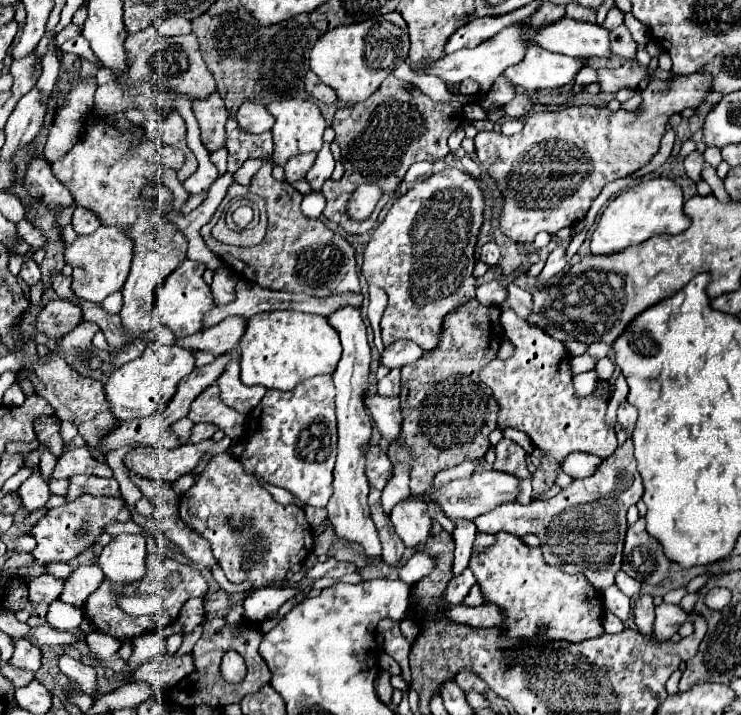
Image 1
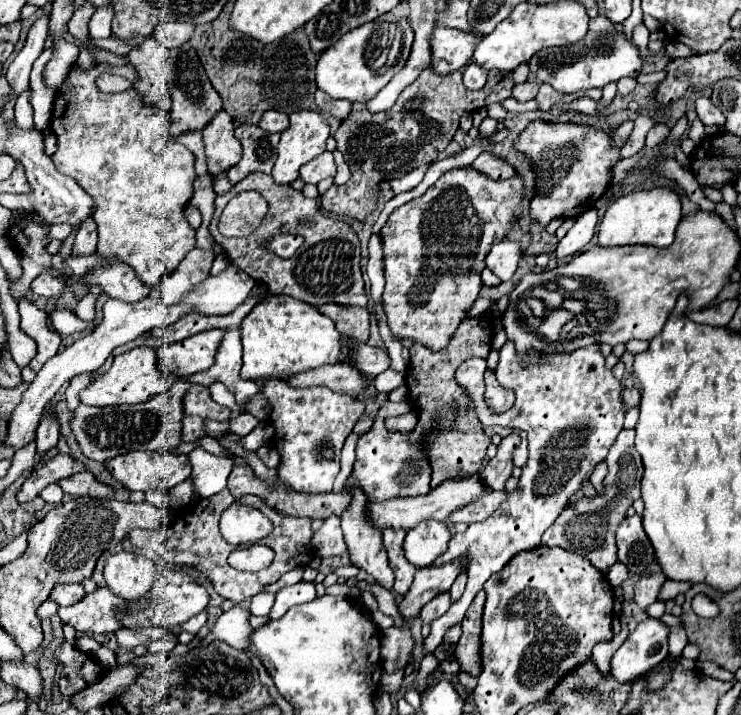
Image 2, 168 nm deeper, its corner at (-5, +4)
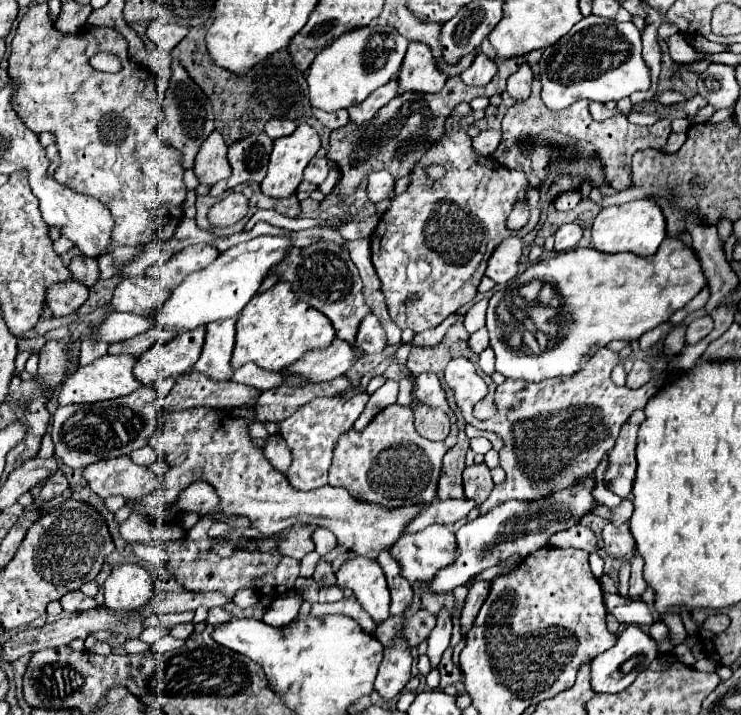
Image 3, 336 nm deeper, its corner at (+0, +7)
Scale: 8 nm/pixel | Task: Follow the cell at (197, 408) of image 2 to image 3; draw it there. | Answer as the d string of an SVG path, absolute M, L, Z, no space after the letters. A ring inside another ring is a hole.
M189 371L175 379L175 385L167 399L159 399L159 407L165 411L181 411L191 407L235 409L245 401L255 401L259 393L261 391L247 385L217 381L203 373Z

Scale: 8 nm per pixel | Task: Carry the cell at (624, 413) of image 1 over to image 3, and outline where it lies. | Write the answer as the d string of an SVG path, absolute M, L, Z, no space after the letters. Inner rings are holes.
M635 361L631 373L627 375L627 387L629 389L637 389L637 387L645 385L651 379L651 371L653 371L651 363L647 363L647 361Z

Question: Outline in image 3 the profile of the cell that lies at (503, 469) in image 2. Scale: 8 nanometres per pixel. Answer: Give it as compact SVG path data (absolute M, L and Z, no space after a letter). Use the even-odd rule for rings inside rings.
M485 463L467 467L463 471L463 487L465 487L465 497L473 499L473 501L477 501L481 505L487 499L489 491L493 489L489 467Z

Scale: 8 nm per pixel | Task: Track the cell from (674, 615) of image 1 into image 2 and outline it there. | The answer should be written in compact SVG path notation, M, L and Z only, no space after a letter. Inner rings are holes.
M660 618L640 622L612 656L610 672L614 678L628 682L660 664L668 654L668 634L670 628Z

